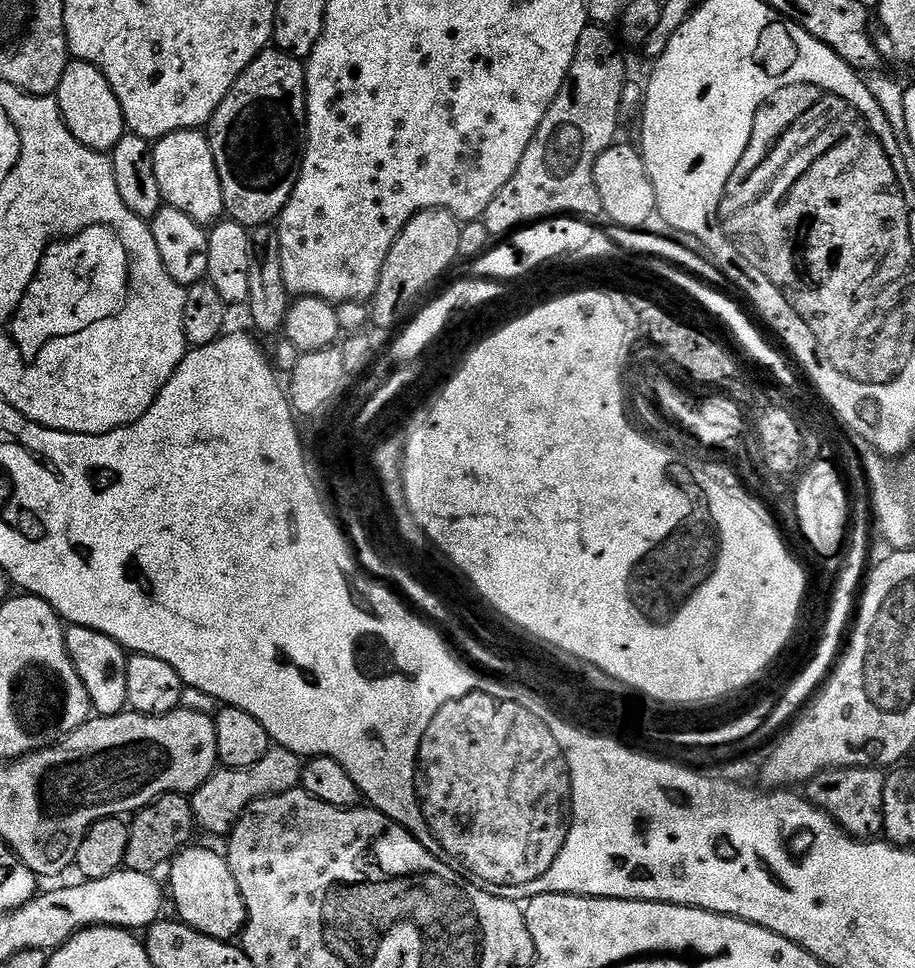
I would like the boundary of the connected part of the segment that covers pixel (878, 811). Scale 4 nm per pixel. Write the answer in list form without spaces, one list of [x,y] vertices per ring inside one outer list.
[[[829,768],[807,781],[806,798],[851,836],[870,840],[884,831],[884,778],[879,768]]]

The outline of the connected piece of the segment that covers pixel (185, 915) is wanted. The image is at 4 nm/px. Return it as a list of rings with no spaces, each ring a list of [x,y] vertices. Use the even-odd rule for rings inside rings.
[[[189,846],[183,848],[176,857],[170,862],[172,873],[168,880],[172,883],[172,892],[170,888],[170,900],[176,903],[175,915],[180,923],[189,924],[194,930],[206,934],[215,940],[231,941],[239,937],[244,930],[244,924],[248,920],[246,914],[246,902],[242,902],[242,894],[238,890],[238,882],[234,882],[234,874],[230,874],[230,866],[223,855],[211,852],[208,848],[196,848]]]

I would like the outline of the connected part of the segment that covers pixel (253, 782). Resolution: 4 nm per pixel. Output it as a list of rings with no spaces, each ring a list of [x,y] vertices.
[[[279,746],[269,747],[266,758],[249,768],[225,768],[221,767],[197,792],[191,793],[192,815],[201,829],[205,828],[212,836],[227,837],[232,827],[240,821],[240,815],[247,810],[255,800],[261,800],[267,796],[277,796],[283,792],[291,792],[299,789],[302,784],[302,760],[289,748]]]

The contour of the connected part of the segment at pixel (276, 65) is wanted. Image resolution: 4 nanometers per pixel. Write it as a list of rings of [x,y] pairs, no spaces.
[[[269,46],[246,66],[246,70],[234,82],[230,94],[222,98],[222,106],[212,115],[206,135],[214,150],[214,162],[222,182],[223,204],[227,217],[247,230],[271,225],[280,217],[289,201],[300,171],[300,161],[306,143],[308,123],[308,93],[306,68],[296,57]]]

